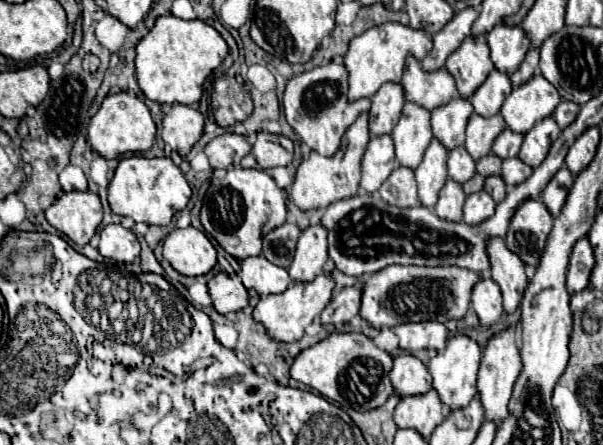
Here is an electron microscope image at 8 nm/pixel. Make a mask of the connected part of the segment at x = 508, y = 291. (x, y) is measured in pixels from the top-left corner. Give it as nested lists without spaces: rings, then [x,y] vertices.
[[[491,236],[491,240],[487,240],[487,256],[491,262],[491,278],[499,284],[503,294],[503,308],[505,312],[513,312],[527,284],[525,264],[507,248],[501,236]]]

